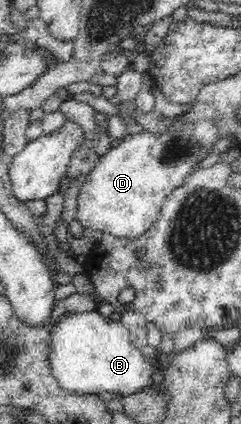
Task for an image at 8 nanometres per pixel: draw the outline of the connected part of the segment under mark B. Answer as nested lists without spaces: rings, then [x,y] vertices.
[[[95,308],[92,312],[63,317],[52,330],[50,371],[62,389],[85,395],[108,392],[124,398],[144,391],[156,382],[152,376],[161,364],[144,357],[142,350],[132,343],[128,328],[118,319],[108,321],[105,317],[106,309]]]

